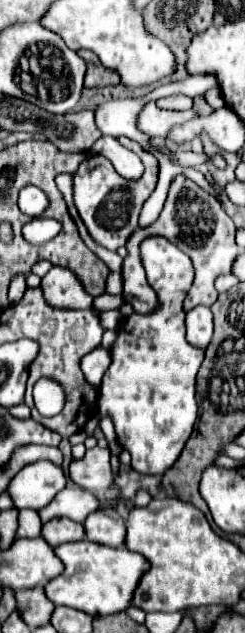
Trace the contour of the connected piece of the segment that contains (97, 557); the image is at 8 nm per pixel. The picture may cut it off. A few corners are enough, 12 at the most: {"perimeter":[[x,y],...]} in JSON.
{"perimeter":[[87,538],[55,552],[49,600],[89,612],[131,608],[143,554]]}

